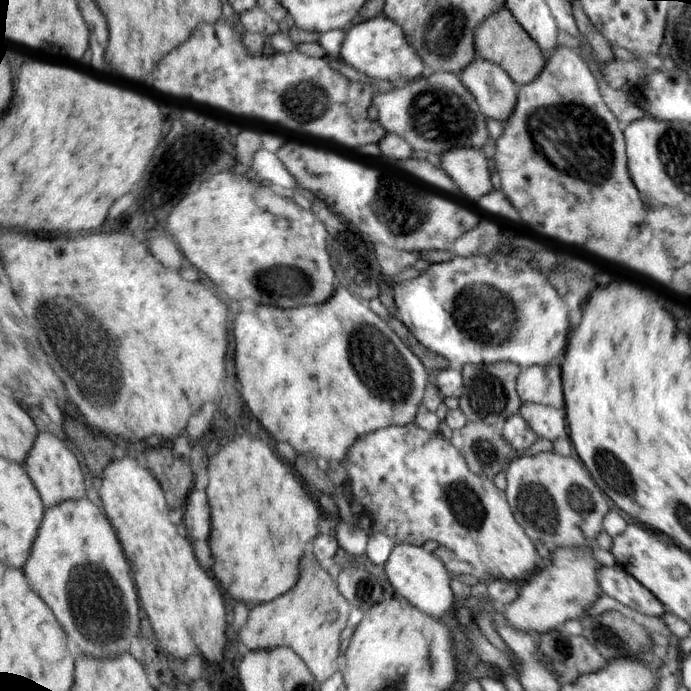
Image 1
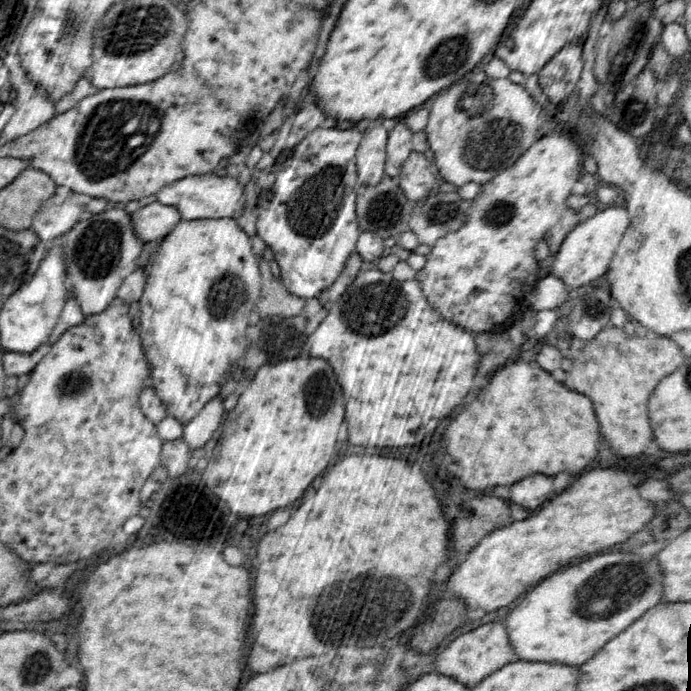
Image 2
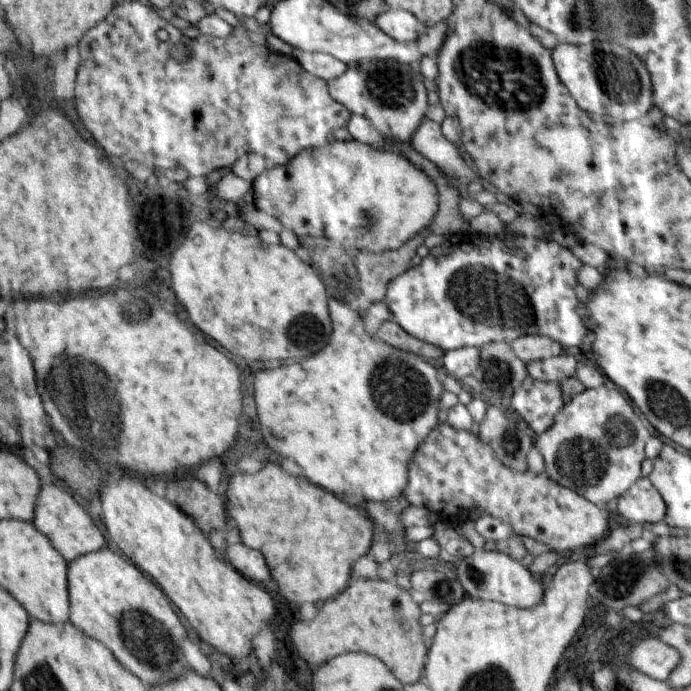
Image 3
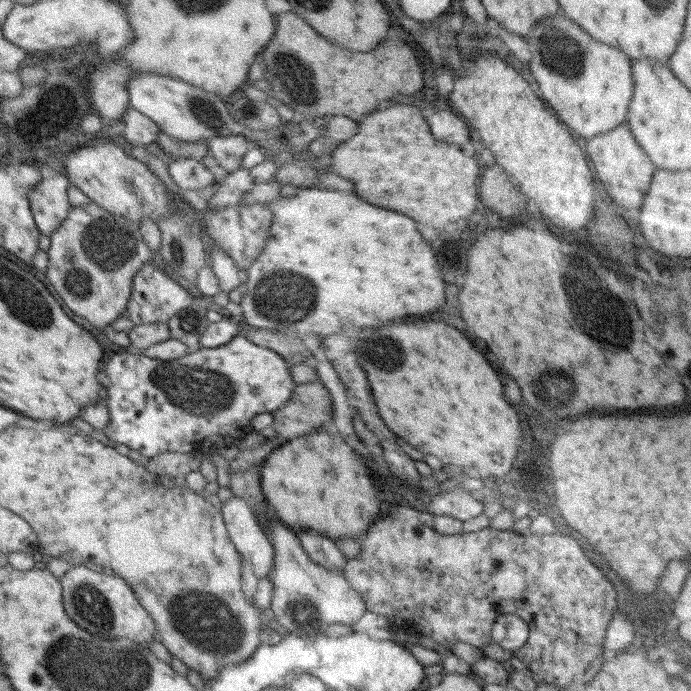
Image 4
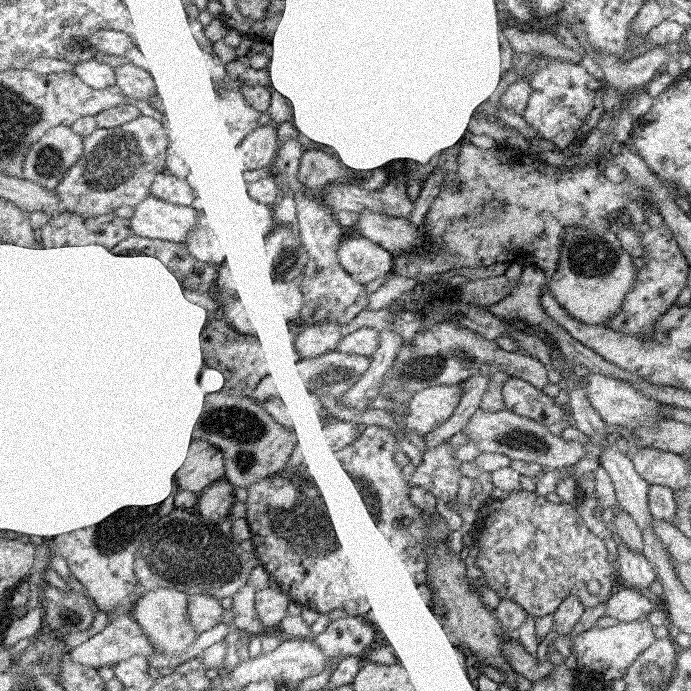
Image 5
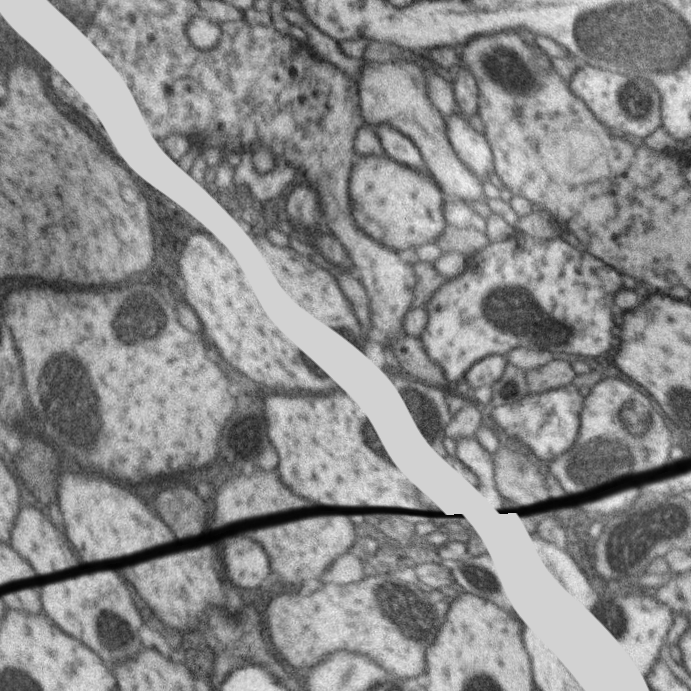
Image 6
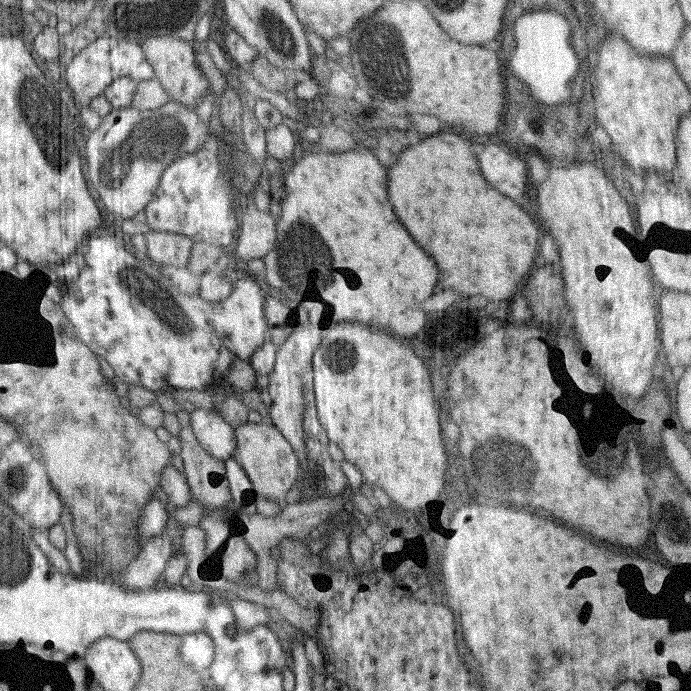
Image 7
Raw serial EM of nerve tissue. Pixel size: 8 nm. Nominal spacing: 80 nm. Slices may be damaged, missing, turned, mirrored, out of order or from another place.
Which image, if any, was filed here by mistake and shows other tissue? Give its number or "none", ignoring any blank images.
5

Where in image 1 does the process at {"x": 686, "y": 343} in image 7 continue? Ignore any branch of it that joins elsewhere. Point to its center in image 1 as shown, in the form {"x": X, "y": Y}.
{"x": 53, "y": 468}

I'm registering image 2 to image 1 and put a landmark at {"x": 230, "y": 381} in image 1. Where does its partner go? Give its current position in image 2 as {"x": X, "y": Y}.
{"x": 408, "y": 453}

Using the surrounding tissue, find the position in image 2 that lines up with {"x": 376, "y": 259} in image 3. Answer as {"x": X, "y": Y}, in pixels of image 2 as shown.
{"x": 263, "y": 292}

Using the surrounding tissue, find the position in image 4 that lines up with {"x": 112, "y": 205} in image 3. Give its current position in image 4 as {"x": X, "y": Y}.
{"x": 582, "y": 489}

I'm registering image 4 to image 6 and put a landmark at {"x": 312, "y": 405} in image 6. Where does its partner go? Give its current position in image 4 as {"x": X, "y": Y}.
{"x": 379, "y": 304}

